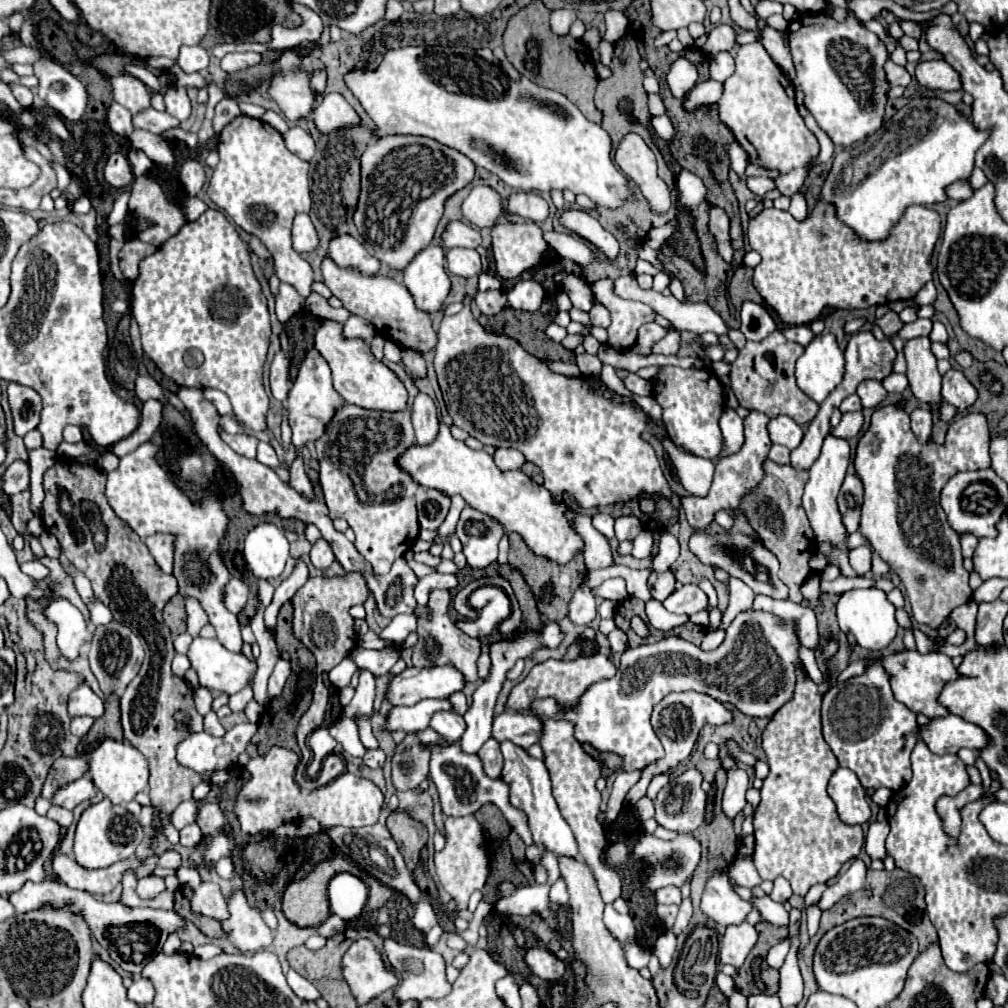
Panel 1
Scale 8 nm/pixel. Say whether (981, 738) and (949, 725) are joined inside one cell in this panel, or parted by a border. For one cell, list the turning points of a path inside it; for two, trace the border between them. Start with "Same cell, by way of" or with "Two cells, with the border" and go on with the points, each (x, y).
Same cell, by way of (969, 731)

